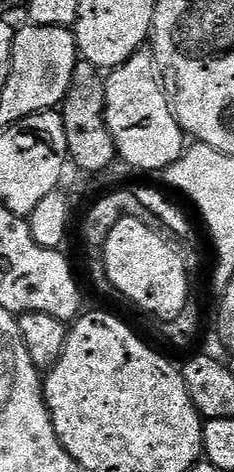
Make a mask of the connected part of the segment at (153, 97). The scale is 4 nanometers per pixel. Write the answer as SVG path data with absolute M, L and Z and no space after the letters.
M150 51L134 52L121 66L110 69L105 79L105 122L115 143L118 159L143 172L162 173L183 155L185 133L171 113Z

